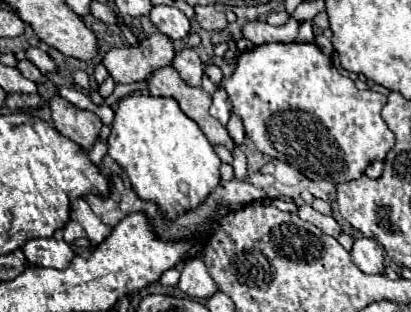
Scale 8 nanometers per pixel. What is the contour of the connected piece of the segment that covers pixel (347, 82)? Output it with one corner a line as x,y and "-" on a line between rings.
263,43
247,49
237,57
233,75
223,77
219,87
231,97
233,115
243,121
247,137
261,153
299,169
313,181
323,179
339,185
359,179
373,161
385,161
395,145
395,135
381,117
387,95
357,89
353,79
339,75
331,59
315,43

